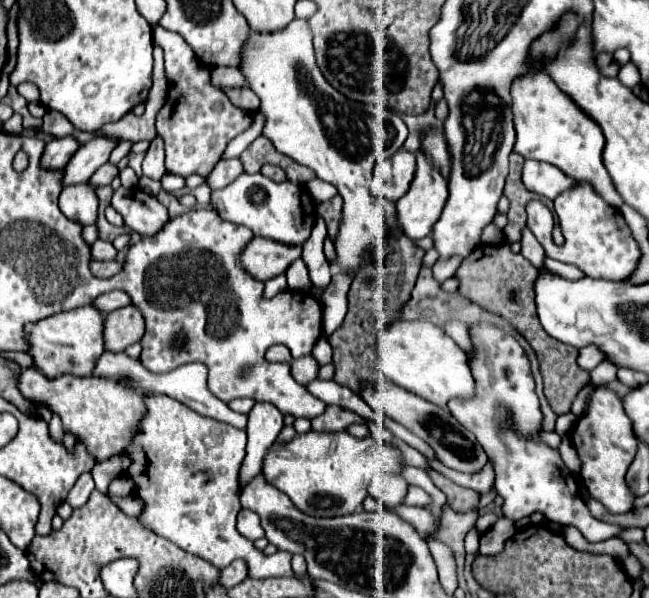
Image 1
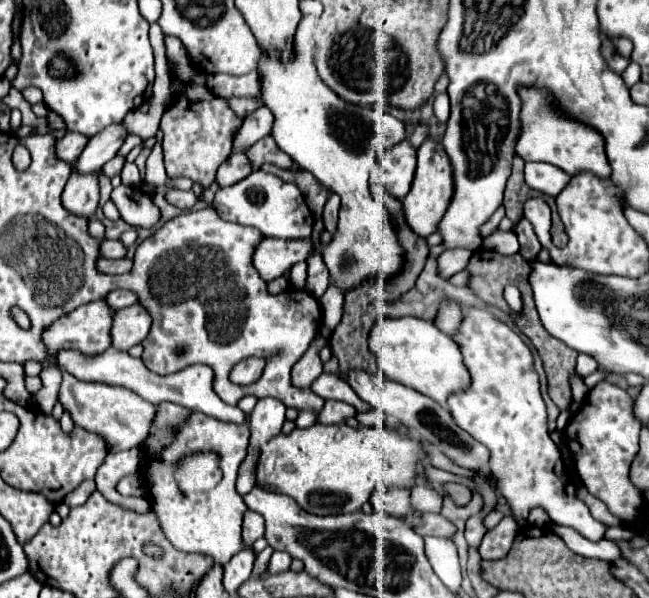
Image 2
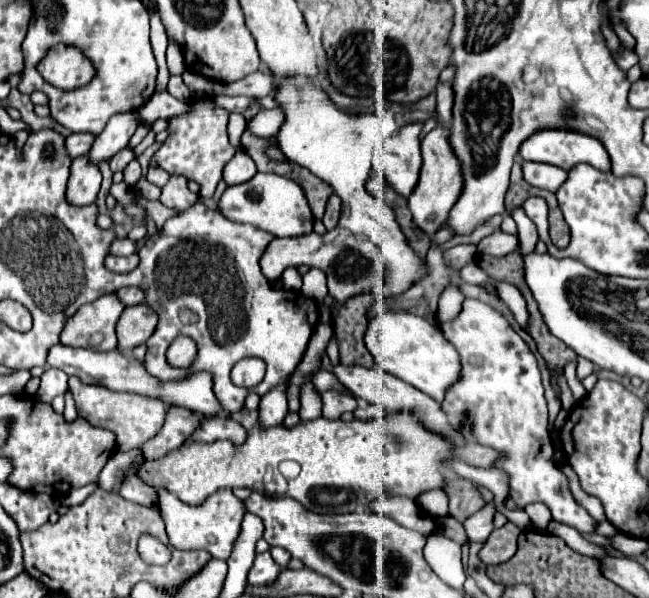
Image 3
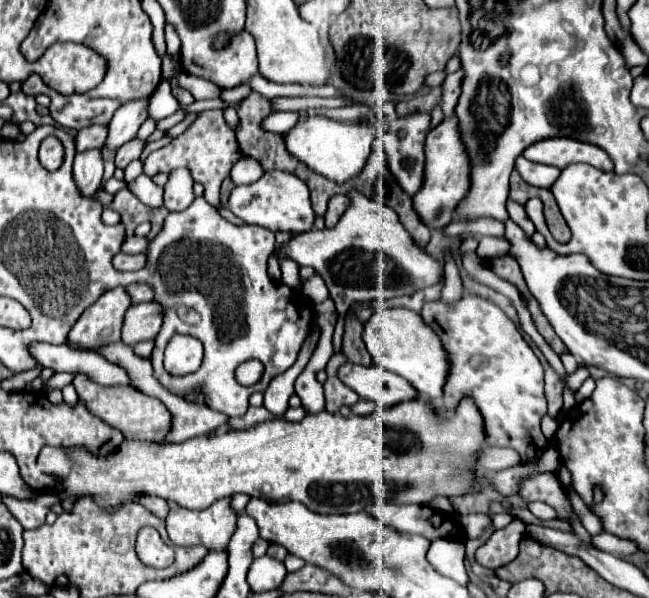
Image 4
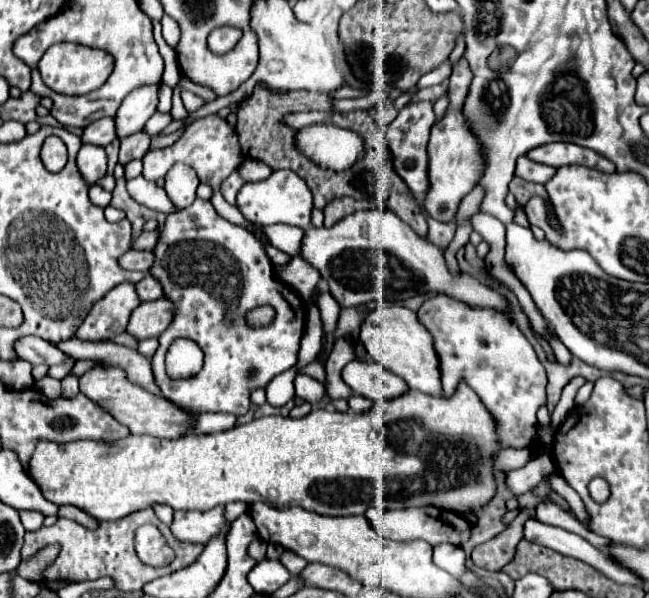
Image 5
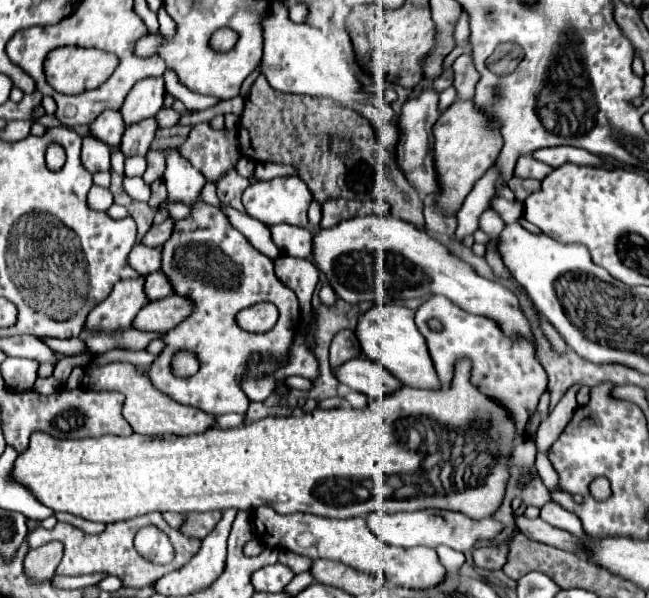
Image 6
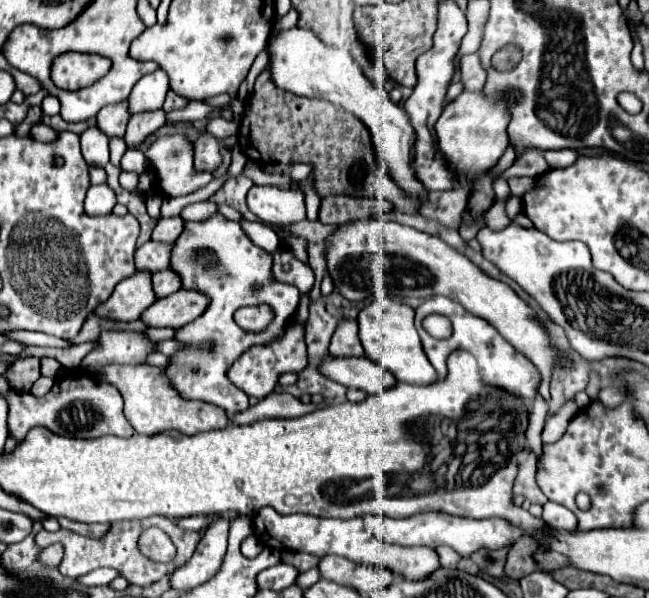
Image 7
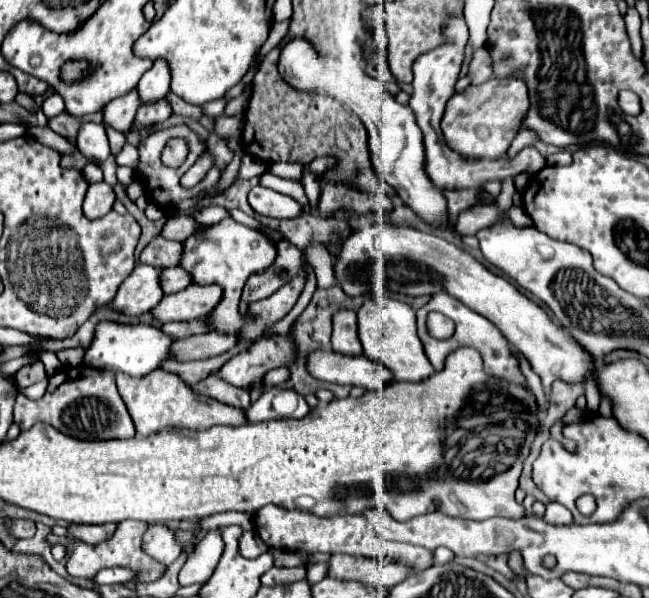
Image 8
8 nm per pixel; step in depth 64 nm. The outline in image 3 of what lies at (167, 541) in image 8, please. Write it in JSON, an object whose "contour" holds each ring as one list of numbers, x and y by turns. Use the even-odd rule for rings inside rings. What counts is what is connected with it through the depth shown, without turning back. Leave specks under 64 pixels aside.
{"contour":[[142,536,138,542,138,552,148,564,166,564,170,560,170,550,154,536]]}

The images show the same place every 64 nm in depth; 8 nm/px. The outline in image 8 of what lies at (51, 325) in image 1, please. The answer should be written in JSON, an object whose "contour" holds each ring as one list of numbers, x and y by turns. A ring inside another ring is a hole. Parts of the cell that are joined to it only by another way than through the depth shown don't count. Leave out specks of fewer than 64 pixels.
{"contour":[[138,264,134,272,122,282,122,288,118,288,110,308,126,316,140,316,152,310,164,296,158,278,160,268]]}

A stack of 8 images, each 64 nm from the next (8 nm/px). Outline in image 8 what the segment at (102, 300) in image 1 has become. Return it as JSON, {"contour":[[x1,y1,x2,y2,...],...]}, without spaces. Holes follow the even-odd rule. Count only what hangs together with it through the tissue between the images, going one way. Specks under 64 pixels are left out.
{"contour":[[180,266,162,270,162,290,164,290,164,294,180,292,180,290,184,290,188,284,190,284,190,276,188,276,188,272,182,270]]}

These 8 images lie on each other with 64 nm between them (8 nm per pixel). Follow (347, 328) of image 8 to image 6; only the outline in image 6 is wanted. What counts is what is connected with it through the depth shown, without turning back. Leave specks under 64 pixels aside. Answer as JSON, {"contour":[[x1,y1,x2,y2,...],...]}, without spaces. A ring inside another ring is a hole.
{"contour":[[338,332,338,336,332,340,332,346,330,346,332,372,338,366,342,366,344,362,358,358,360,354,362,354,362,348,360,348,360,342,356,340,354,332]]}

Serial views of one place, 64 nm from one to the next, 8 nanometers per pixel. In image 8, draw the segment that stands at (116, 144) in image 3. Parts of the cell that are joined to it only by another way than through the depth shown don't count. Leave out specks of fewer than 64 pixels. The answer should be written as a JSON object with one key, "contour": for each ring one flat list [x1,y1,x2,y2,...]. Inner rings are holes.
{"contour":[[156,60,154,66,140,78,136,90,138,90,142,104,162,100,170,90,170,70,168,70,166,62]]}

